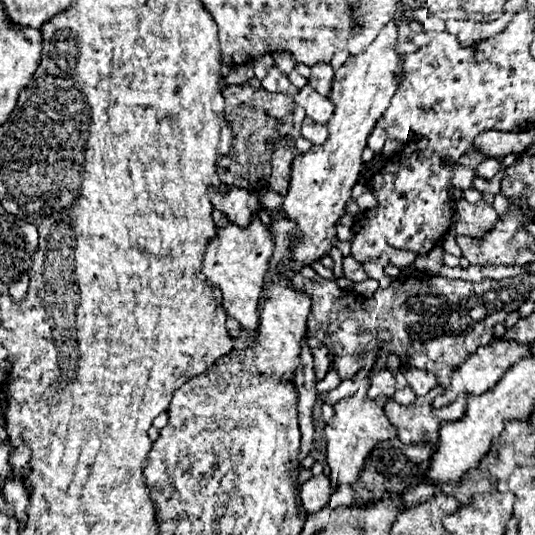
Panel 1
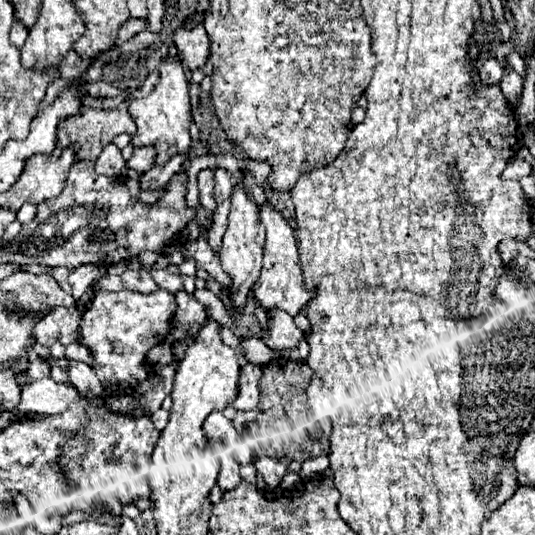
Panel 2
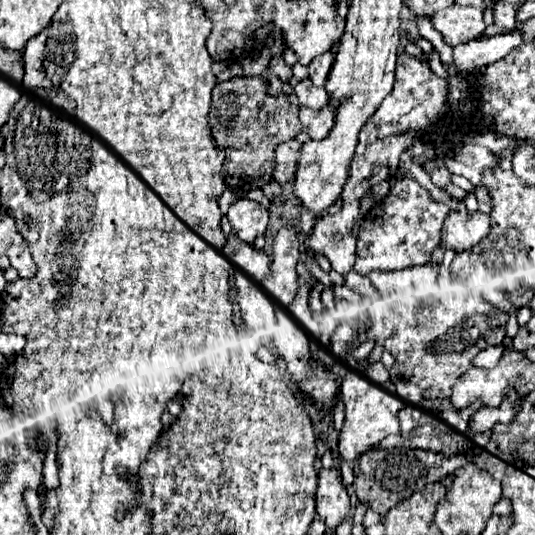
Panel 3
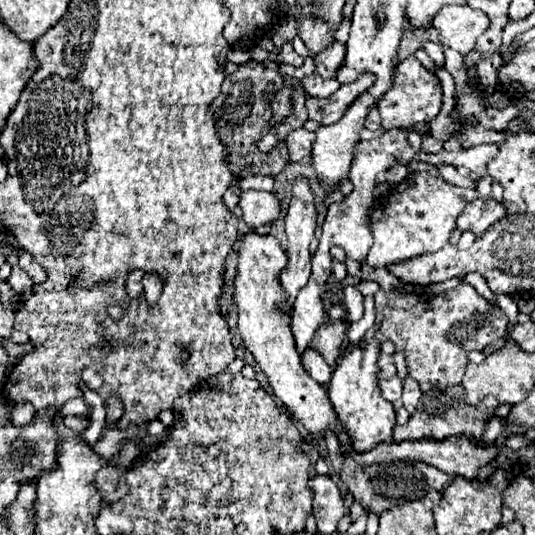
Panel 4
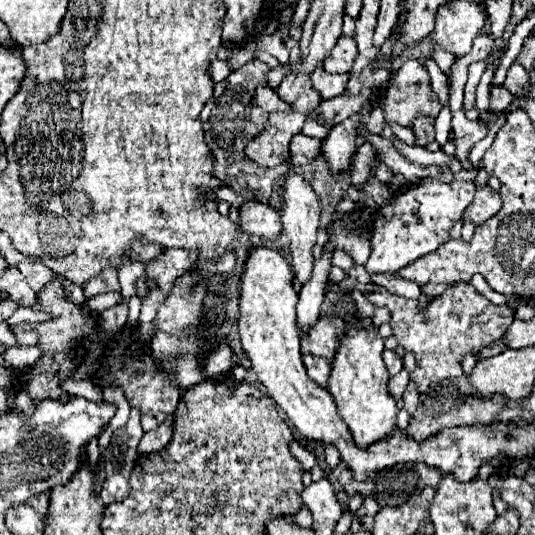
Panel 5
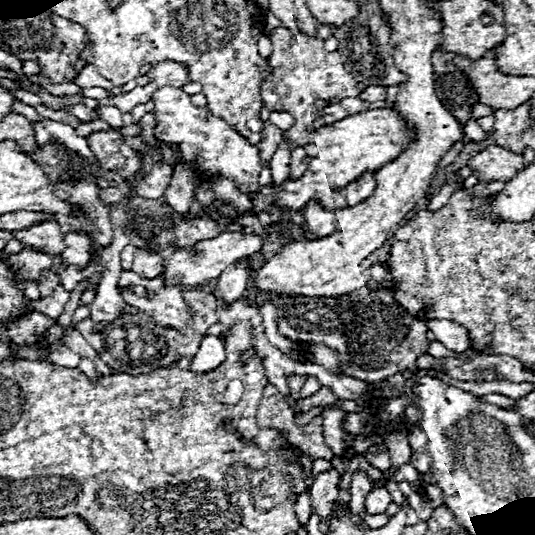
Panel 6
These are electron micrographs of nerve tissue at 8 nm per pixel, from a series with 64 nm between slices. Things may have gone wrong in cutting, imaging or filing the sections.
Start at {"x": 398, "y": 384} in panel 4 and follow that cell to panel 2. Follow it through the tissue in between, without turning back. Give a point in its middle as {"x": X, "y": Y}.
{"x": 142, "y": 158}

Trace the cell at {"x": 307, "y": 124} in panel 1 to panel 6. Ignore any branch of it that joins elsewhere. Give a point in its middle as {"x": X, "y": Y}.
{"x": 92, "y": 216}

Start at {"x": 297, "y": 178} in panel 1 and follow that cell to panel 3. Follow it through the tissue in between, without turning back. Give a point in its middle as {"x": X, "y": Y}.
{"x": 365, "y": 71}

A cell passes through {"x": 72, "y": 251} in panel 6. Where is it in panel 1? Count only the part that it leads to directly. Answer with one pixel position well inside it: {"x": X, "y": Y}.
{"x": 320, "y": 108}

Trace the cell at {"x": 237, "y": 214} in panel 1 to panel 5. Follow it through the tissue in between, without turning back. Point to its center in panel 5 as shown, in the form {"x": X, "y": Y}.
{"x": 258, "y": 219}

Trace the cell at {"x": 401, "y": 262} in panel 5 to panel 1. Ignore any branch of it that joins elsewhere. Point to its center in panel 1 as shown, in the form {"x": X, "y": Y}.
{"x": 455, "y": 96}

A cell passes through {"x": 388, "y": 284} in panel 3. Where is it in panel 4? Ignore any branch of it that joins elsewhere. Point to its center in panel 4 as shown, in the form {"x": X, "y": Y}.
{"x": 531, "y": 248}

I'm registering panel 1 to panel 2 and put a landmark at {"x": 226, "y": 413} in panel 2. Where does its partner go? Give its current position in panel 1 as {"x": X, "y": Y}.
{"x": 309, "y": 143}

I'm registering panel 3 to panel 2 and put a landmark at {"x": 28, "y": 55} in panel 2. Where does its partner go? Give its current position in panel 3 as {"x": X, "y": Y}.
{"x": 493, "y": 493}

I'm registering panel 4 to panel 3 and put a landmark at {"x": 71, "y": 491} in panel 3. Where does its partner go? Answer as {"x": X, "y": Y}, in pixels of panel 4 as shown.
{"x": 48, "y": 498}

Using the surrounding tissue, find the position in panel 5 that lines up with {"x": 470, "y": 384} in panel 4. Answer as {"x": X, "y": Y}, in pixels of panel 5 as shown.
{"x": 471, "y": 379}

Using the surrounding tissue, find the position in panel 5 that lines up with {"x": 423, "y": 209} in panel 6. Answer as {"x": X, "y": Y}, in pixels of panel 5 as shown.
{"x": 288, "y": 432}

